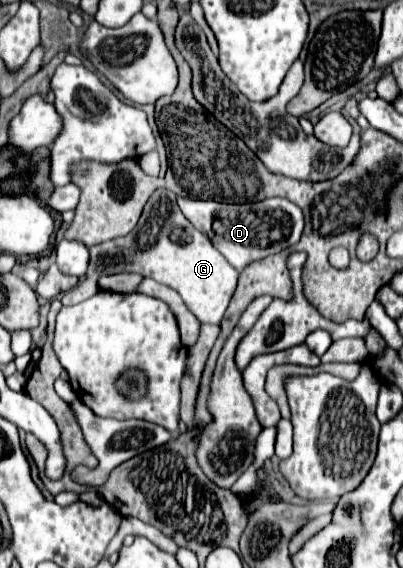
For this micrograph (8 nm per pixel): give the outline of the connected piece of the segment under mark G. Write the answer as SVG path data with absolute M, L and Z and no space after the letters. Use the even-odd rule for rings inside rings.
M159 188L151 194L139 218L139 224L127 236L113 238L109 242L101 242L89 248L89 268L83 282L83 292L81 292L81 284L79 284L79 294L77 294L77 286L65 292L61 296L63 306L73 306L93 296L93 292L87 290L95 290L95 282L99 276L101 276L99 288L113 290L113 292L137 290L143 276L153 278L155 282L173 288L183 298L185 306L197 316L197 320L209 322L209 324L201 324L201 336L197 338L195 346L187 348L185 374L181 380L181 396L185 392L197 392L207 354L219 334L219 326L211 326L211 324L221 322L227 304L235 292L239 272L233 266L229 266L229 262L213 248L213 244L207 240L205 234L201 234L197 228L193 228L193 224L189 224L189 220L177 208L177 196L171 190ZM119 272L137 272L137 274L119 274Z

